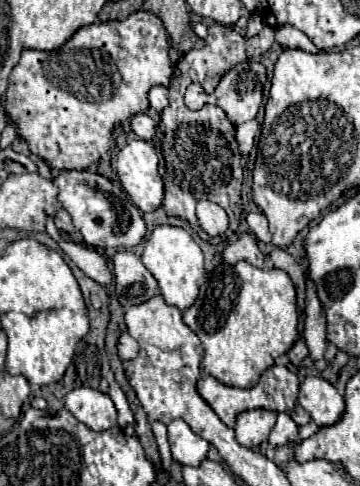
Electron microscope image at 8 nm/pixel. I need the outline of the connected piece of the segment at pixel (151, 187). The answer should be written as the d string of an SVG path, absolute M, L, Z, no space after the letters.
M129 140L117 154L117 174L125 192L141 212L153 212L163 202L163 180L157 170L159 156L153 144Z

